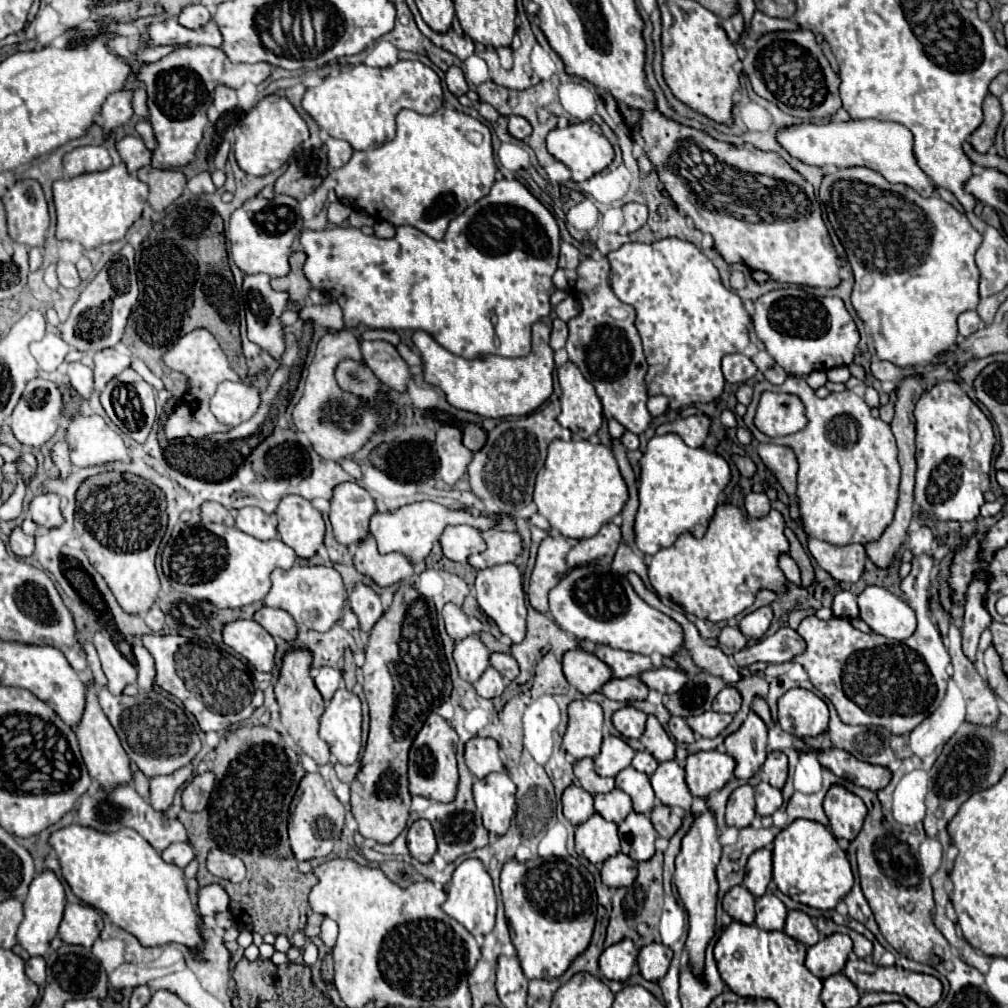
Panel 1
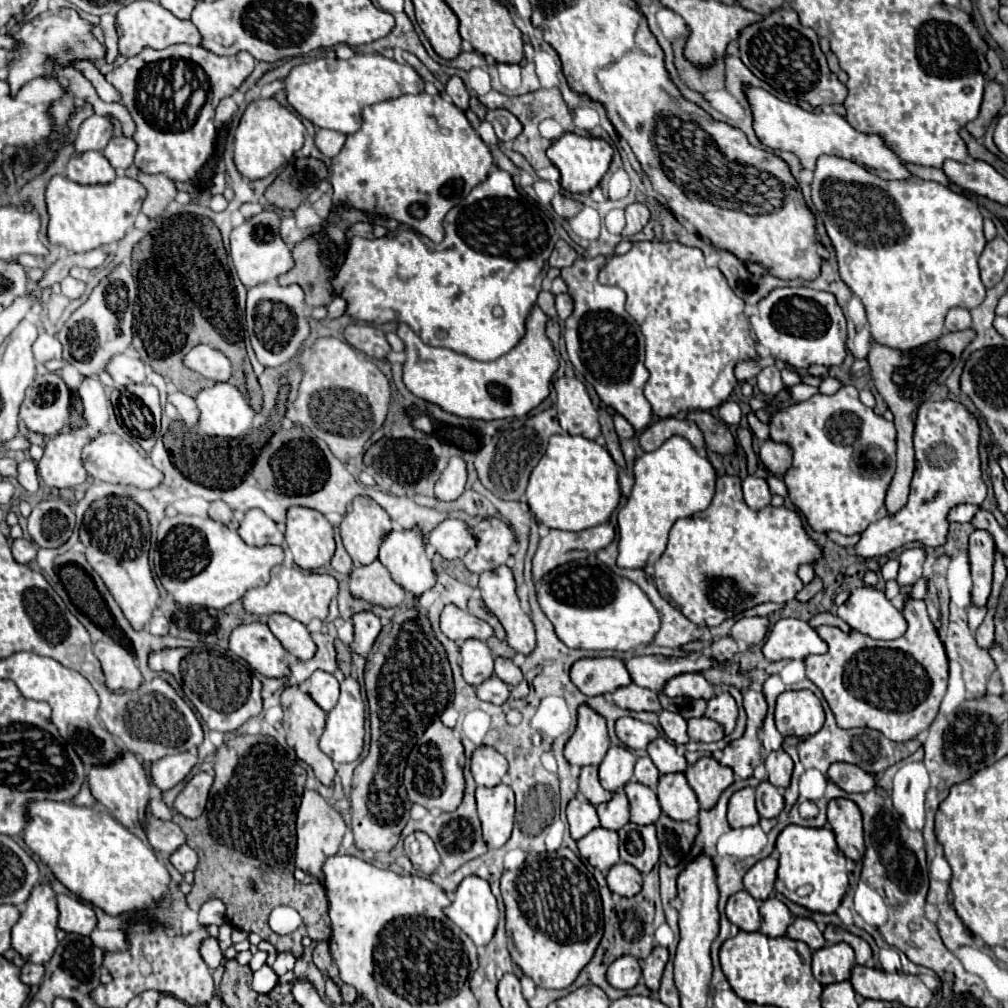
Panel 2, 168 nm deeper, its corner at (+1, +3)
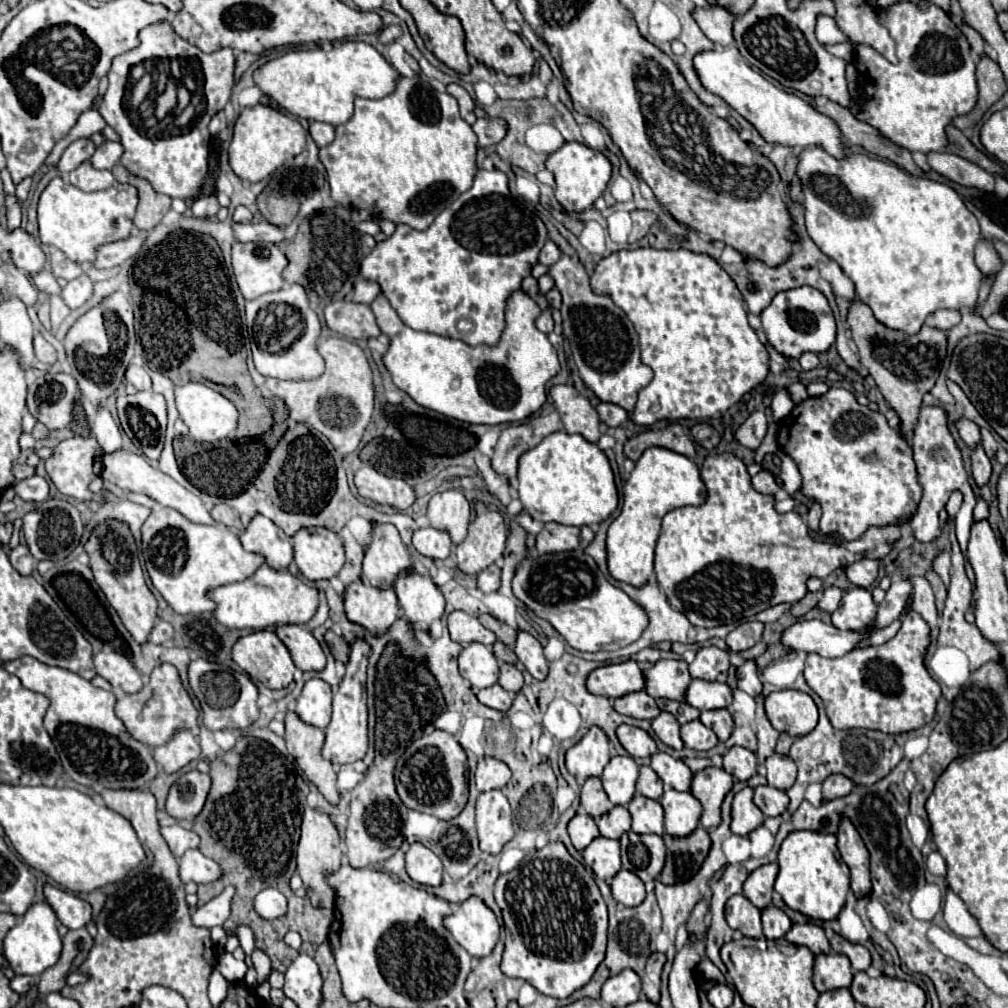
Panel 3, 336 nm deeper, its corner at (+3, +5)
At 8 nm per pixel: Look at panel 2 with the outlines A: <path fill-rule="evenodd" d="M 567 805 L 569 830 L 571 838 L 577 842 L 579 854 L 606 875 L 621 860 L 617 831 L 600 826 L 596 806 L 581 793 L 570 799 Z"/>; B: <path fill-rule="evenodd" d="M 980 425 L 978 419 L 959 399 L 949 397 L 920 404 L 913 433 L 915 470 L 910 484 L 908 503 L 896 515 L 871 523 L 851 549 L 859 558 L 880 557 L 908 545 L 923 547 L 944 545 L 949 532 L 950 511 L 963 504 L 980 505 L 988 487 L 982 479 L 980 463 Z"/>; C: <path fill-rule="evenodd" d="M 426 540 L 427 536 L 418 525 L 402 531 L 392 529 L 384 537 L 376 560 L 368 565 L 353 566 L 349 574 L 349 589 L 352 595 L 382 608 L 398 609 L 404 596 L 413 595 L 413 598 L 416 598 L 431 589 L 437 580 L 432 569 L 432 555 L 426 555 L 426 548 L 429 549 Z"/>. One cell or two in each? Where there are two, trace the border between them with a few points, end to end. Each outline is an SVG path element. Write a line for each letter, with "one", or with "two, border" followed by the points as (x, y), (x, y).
A: two, border (599, 826), (596, 826), (576, 841)
B: one
C: two, border (377, 557), (388, 573), (408, 594)

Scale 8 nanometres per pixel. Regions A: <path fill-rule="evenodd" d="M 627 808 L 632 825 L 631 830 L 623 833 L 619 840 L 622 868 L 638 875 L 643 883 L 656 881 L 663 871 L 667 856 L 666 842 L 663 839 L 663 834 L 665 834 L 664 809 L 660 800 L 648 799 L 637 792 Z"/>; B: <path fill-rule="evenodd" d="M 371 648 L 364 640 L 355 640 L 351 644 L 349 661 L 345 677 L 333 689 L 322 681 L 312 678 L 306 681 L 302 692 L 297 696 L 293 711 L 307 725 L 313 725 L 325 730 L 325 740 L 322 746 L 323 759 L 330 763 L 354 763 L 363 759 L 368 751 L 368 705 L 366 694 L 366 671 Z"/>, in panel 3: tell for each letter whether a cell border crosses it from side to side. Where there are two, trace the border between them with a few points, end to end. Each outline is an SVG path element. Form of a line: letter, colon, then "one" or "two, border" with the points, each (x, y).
A: two, border (631, 830), (638, 833), (654, 833), (662, 836)
B: two, border (334, 689), (332, 692), (330, 722), (325, 730)

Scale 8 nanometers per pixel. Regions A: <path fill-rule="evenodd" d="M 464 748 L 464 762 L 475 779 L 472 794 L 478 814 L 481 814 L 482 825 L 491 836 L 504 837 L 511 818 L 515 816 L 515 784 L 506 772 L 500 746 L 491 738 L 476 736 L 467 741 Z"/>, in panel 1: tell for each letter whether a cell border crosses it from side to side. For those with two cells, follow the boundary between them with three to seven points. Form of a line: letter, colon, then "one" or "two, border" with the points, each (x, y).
A: two, border (505, 771), (492, 771), (483, 778), (475, 780)

